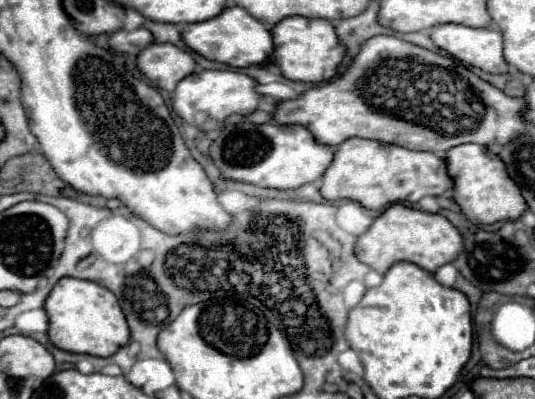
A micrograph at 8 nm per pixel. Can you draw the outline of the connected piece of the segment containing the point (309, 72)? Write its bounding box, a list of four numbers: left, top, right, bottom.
[271,18,347,82]

